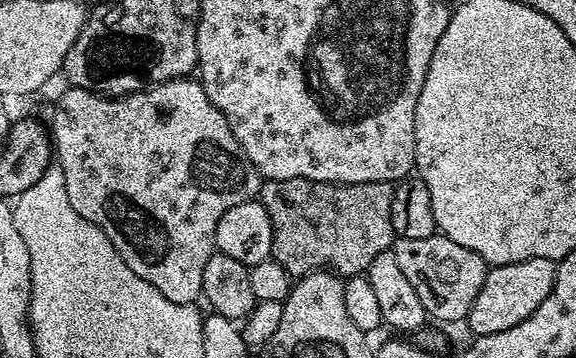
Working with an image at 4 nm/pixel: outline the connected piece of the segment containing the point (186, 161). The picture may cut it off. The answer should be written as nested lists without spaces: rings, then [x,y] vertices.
[[[182,79],[179,81],[168,81],[162,85],[155,85],[152,89],[147,89],[143,93],[129,93],[125,97],[103,97],[100,93],[93,93],[90,89],[66,88],[66,93],[57,101],[57,106],[53,109],[53,127],[51,125],[51,141],[55,146],[55,161],[63,171],[63,183],[67,187],[67,199],[71,199],[71,207],[79,211],[83,219],[87,219],[119,251],[123,263],[139,275],[159,295],[171,299],[171,303],[183,303],[191,305],[202,296],[203,287],[203,267],[207,267],[207,259],[215,252],[217,244],[217,228],[219,219],[223,219],[226,211],[231,211],[231,207],[239,207],[239,203],[247,203],[254,200],[260,194],[263,178],[257,169],[249,162],[243,147],[235,139],[227,119],[211,103],[211,99],[205,94],[205,88],[202,87],[200,80]]]

